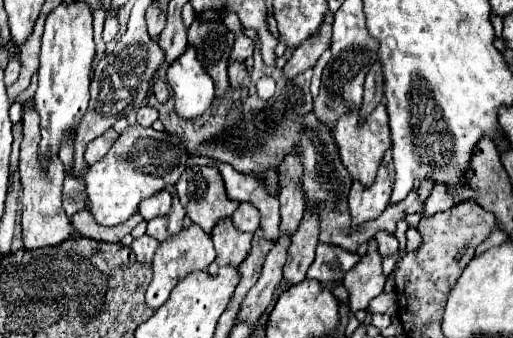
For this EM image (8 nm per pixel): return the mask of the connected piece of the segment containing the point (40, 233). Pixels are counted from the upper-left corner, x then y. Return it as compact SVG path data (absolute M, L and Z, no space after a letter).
M24 106L24 140L20 146L20 182L22 182L22 240L26 250L38 250L44 246L58 246L60 242L68 240L72 236L72 224L64 214L62 208L62 180L64 180L64 166L58 158L52 158L52 168L44 174L40 170L38 162L38 142L40 142L40 130L38 130L38 114L30 106Z

